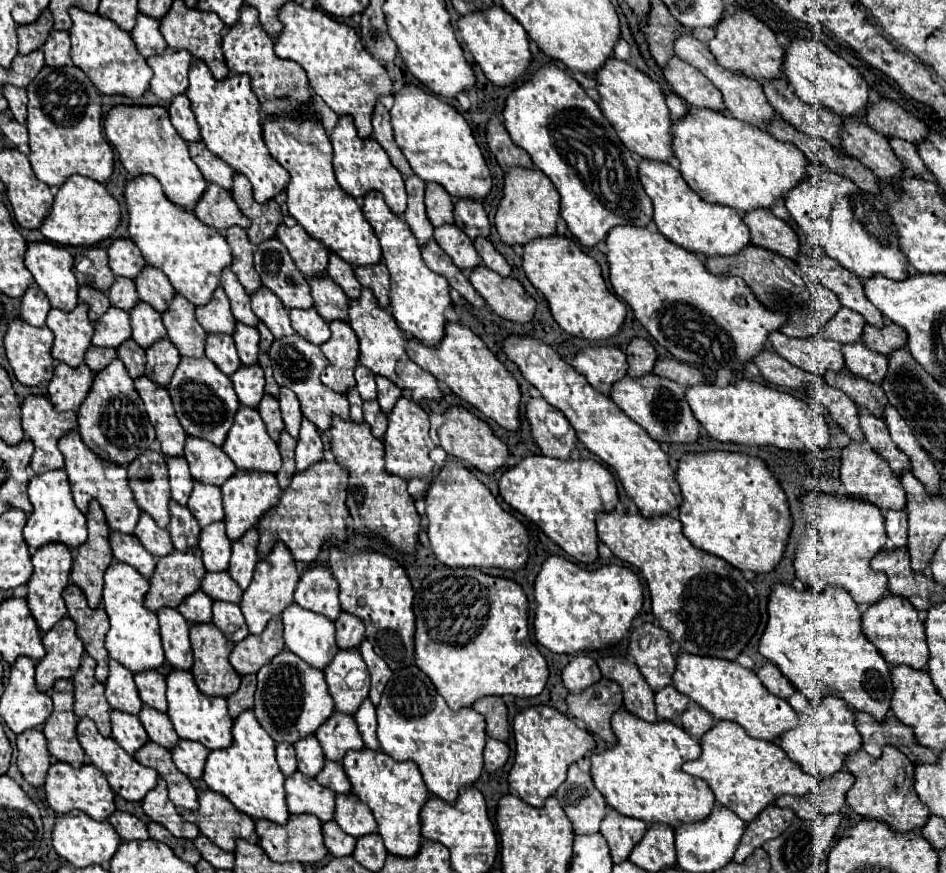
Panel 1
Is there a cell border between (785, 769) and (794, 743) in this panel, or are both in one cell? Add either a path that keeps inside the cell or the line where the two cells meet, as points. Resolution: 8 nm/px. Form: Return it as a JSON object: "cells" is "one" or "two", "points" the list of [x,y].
{"cells":"two","points":[[777,742],[786,752],[786,755],[800,766],[802,771],[819,778],[819,780]]}

